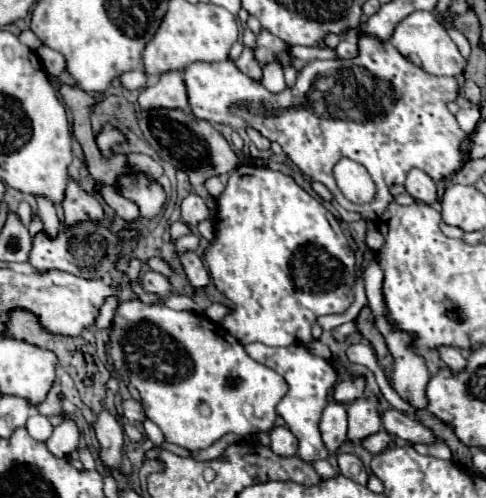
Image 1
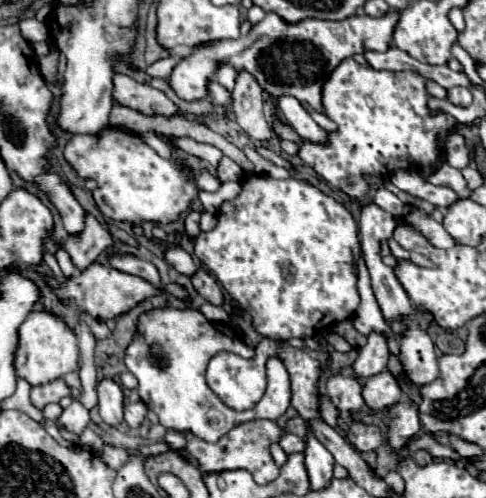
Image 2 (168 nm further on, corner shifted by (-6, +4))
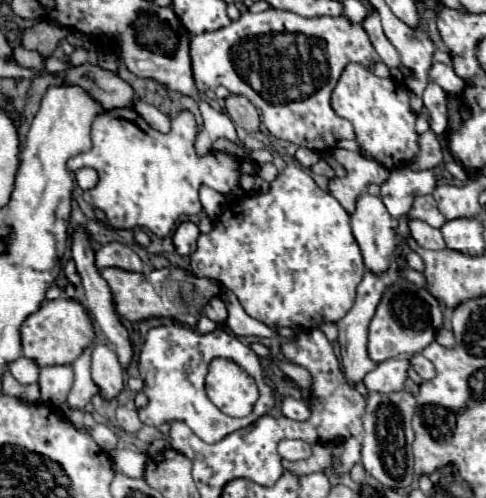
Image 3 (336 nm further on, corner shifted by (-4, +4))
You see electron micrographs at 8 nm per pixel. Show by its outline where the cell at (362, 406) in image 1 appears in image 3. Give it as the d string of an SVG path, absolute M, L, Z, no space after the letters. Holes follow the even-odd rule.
M386 359L384 363L376 365L374 371L370 371L364 377L364 385L368 391L376 393L392 393L400 391L406 381L406 369L410 367L408 359Z

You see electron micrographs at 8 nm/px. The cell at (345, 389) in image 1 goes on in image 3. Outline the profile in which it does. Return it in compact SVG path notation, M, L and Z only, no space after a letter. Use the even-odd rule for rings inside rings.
M398 279L384 291L376 315L370 321L368 357L378 365L398 355L420 353L424 347L432 343L440 325L442 325L442 309L438 301L424 287L418 287L406 279Z

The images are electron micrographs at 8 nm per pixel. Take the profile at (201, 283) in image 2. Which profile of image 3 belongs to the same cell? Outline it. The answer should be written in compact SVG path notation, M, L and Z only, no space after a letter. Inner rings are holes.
M216 295L216 297L212 297L212 299L206 303L204 313L206 313L212 321L216 321L218 325L220 325L220 323L224 323L224 321L226 321L226 317L228 317L228 311L226 311L226 307L224 307L224 303L222 303L222 299L220 299L218 295Z

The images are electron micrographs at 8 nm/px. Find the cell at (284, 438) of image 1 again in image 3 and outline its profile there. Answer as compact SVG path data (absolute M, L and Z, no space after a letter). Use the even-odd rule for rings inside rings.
M284 439L278 445L278 453L282 459L288 461L298 461L298 459L308 459L312 455L312 449L306 441L300 439Z

